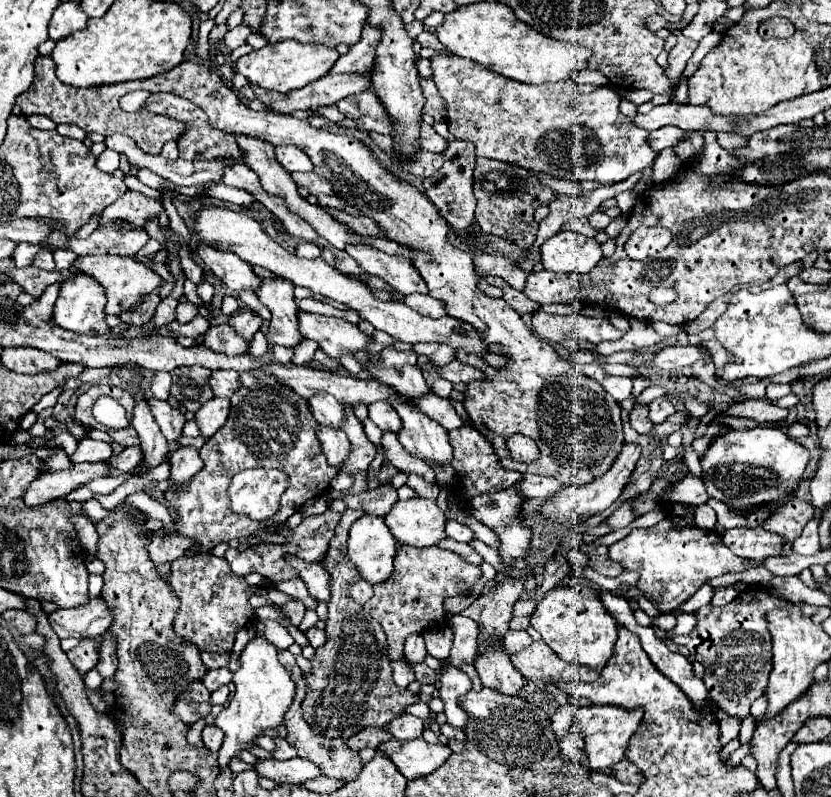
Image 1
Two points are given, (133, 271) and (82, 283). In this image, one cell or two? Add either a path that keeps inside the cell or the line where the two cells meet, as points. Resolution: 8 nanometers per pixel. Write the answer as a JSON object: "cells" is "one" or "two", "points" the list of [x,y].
{"cells":"two","points":[[74,267],[84,270],[87,274],[91,274],[103,286],[107,295],[106,313]]}

